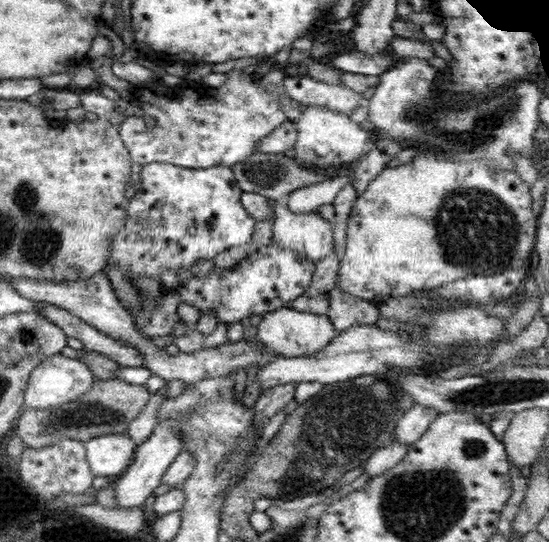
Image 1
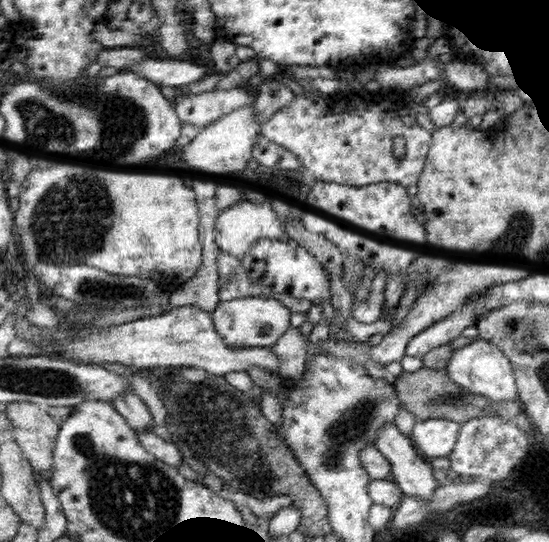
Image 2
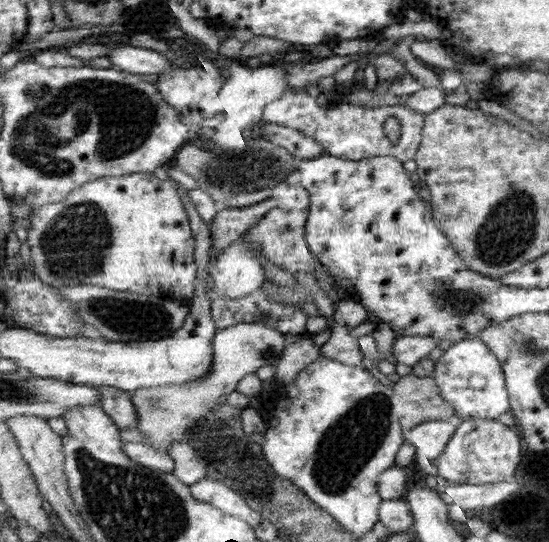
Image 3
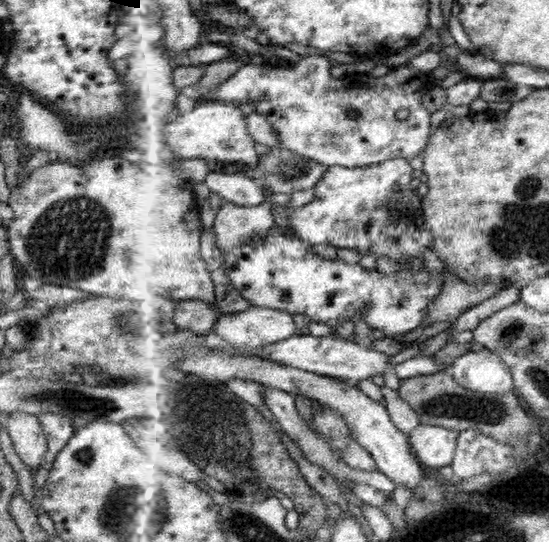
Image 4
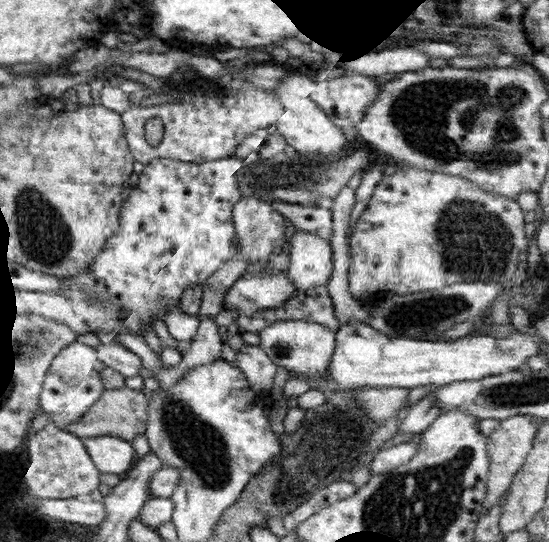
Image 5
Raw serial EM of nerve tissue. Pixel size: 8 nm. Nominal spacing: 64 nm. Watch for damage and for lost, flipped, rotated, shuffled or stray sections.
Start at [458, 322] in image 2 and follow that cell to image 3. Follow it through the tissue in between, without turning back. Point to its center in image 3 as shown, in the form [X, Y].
[407, 349]

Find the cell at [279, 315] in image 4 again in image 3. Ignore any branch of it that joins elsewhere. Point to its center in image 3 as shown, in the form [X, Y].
[165, 414]

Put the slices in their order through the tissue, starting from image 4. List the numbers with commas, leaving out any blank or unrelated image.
4, 1, 2, 5, 3

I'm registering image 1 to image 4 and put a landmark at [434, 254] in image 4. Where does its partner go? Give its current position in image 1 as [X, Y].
[114, 257]

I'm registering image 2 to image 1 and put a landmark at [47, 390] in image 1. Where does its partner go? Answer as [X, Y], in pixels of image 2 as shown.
[493, 375]

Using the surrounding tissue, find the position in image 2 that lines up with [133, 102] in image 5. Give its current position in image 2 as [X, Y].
[418, 120]

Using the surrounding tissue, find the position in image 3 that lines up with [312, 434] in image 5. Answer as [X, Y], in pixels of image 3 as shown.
[236, 436]

